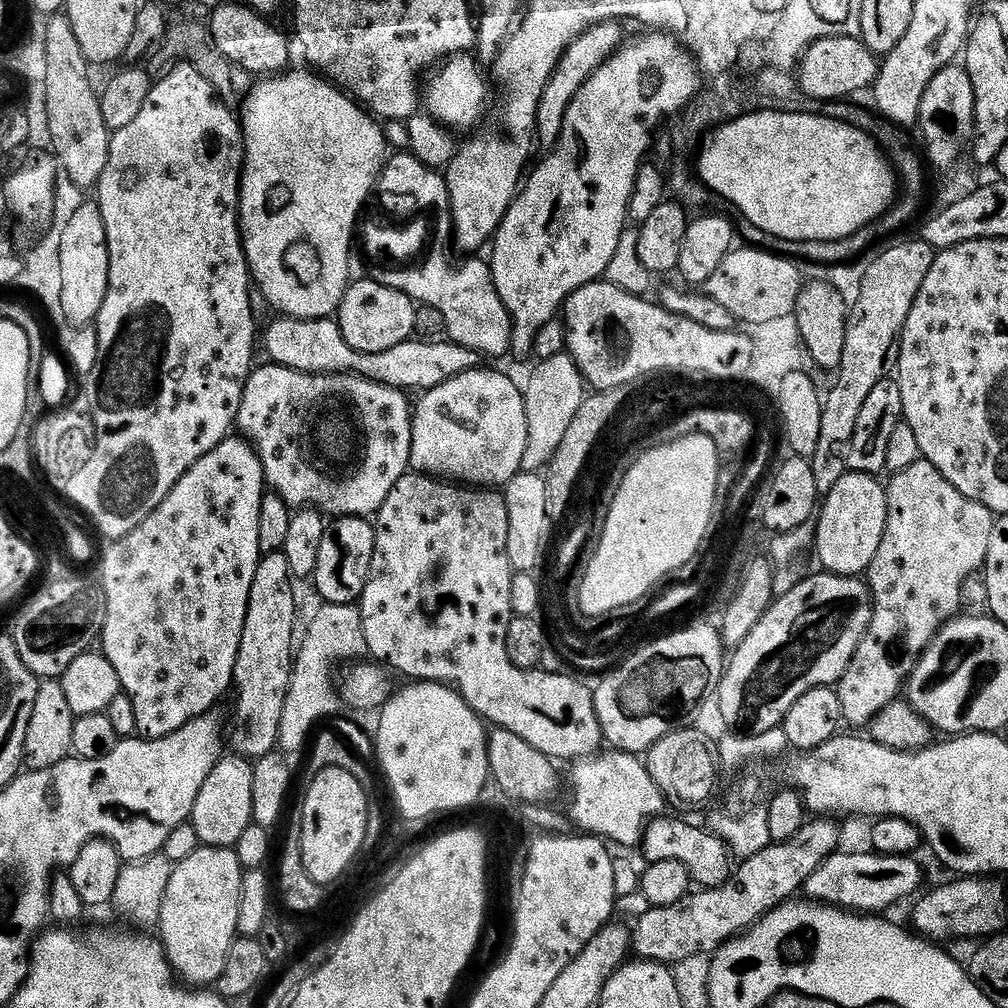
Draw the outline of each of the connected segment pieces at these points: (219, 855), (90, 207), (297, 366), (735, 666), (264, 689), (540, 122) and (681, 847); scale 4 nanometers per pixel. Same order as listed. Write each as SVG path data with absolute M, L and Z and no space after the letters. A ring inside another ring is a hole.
M201 846L173 867L162 898L158 939L172 963L172 971L185 985L212 986L222 978L226 954L238 939L236 928L245 873L232 848Z
M86 202L71 216L71 221L62 228L61 236L62 262L62 310L65 311L64 320L72 326L88 326L96 319L102 310L102 302L108 293L108 279L110 278L110 254L106 242L106 226L102 222L99 203Z
M276 318L268 329L262 332L262 348L268 351L267 359L273 364L281 364L283 368L293 368L299 372L322 372L325 374L355 374L365 376L368 380L376 380L391 388L409 390L420 388L427 390L442 386L450 378L463 372L479 368L482 357L478 352L470 351L466 346L454 344L447 339L419 340L413 338L402 342L392 349L378 354L366 354L354 350L350 342L342 334L339 323L335 319L293 320Z
M809 575L807 579L801 581L785 597L773 599L772 605L768 607L766 614L758 622L758 626L754 626L754 630L750 630L750 634L746 634L746 638L734 649L730 659L727 661L724 677L721 678L718 685L718 693L720 692L720 716L730 727L740 728L736 730L739 730L741 733L765 732L771 728L781 727L786 714L790 710L790 706L794 706L794 702L798 702L798 698L802 698L802 694L806 694L806 690L839 685L841 678L846 674L846 670L854 658L854 654L858 650L858 646L862 642L862 638L866 634L866 630L870 626L872 621L872 589L868 587L867 583L863 579L854 576L819 575Z
M283 550L279 552L269 552L261 555L260 565L254 574L254 586L250 586L250 602L248 603L248 613L246 614L246 626L242 630L242 646L238 646L238 662L234 666L234 674L232 675L232 683L234 685L234 693L236 692L236 709L232 712L232 720L230 716L230 744L232 744L237 753L245 758L259 758L277 751L280 743L280 727L282 726L282 710L286 710L286 694L290 690L290 682L292 681L292 665L294 663L294 641L296 636L296 592L292 589L294 577L290 570L290 562L286 560L286 554Z
M607 20L601 24L595 24L590 30L586 30L576 39L575 44L565 50L564 56L558 62L550 82L540 99L538 114L536 115L535 139L544 147L544 150L552 149L562 134L564 115L570 106L570 102L578 94L578 90L595 74L597 68L601 68L606 60L612 57L616 49L625 43L625 25L623 23Z
M661 814L654 820L648 821L644 826L645 861L654 862L682 862L690 874L693 885L701 889L717 888L728 881L734 871L734 857L724 845L719 836L707 827L699 828L696 824L687 824L684 820L675 820L669 814Z

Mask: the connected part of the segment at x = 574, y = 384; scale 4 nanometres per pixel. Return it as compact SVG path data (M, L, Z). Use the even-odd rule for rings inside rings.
M567 351L554 358L546 358L535 365L528 385L523 385L524 405L526 406L526 426L528 436L526 451L522 456L521 471L543 471L553 460L553 456L562 442L574 414L582 406L586 395L586 381L576 360Z

